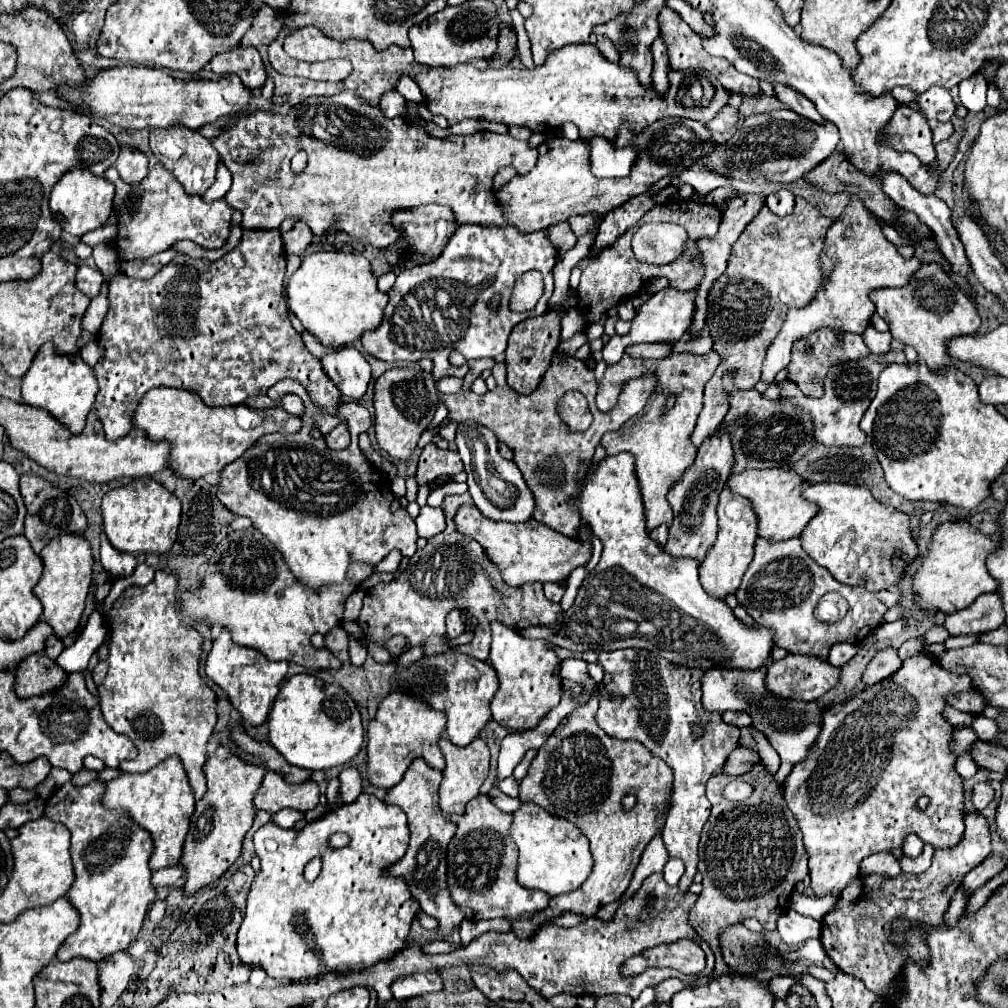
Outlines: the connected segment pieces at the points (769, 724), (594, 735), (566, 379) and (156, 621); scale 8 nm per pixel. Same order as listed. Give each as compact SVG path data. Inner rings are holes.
M766 666L756 668L756 672L744 672L744 668L710 668L704 672L702 680L702 704L710 712L748 712L752 718L752 726L760 730L772 748L780 754L780 770L776 772L776 782L784 782L790 770L808 756L808 748L814 744L820 734L822 712L824 708L818 702L800 702L800 700L782 700L782 696L772 696L764 688Z
M592 696L588 704L578 706L570 716L566 716L554 734L542 744L526 778L520 782L520 800L534 802L550 814L576 824L576 828L580 828L580 832L590 840L594 856L594 870L578 890L554 896L538 916L532 920L520 918L512 924L512 932L524 940L564 912L590 918L596 916L602 906L620 900L634 876L642 850L660 834L656 818L670 804L674 776L668 764L654 758L636 740L616 740L600 730L594 718L596 708L598 700ZM628 792L636 794L638 804L630 812L624 812L620 798Z
M554 356L552 368L548 368L548 372L544 374L544 380L540 382L540 388L536 388L536 392L532 394L518 394L516 390L508 388L505 363L497 363L492 368L492 374L498 386L496 390L490 390L484 396L478 396L472 390L460 390L456 394L442 396L442 402L448 408L450 420L460 422L460 420L472 418L482 426L490 428L498 436L498 442L504 442L506 446L510 446L514 452L514 462L520 468L524 482L528 484L536 500L532 518L554 528L564 536L578 540L582 518L580 518L580 512L576 512L576 508L568 504L568 500L572 500L572 496L580 492L580 480L584 480L584 472L588 472L588 464L592 462L592 456L596 446L600 444L600 438L608 430L618 430L622 424L626 424L646 406L652 386L656 384L654 378L644 376L644 378L630 380L624 392L620 394L620 404L616 404L612 412L600 412L594 402L594 396L596 396L594 370L586 368L584 362L572 356ZM568 390L578 390L586 396L589 410L594 416L594 422L586 432L570 432L558 418L556 400Z
M156 572L156 578L148 586L130 586L126 588L120 598L112 604L106 614L106 622L112 628L112 642L108 654L108 674L98 690L102 714L106 722L120 734L132 738L140 754L130 760L122 762L120 770L130 774L144 774L162 760L170 756L178 756L182 766L186 768L186 776L190 780L194 798L200 800L206 792L206 778L202 766L206 762L206 744L216 726L216 694L204 684L198 672L198 658L202 652L202 636L184 626L178 618L176 610L176 576L166 572Z

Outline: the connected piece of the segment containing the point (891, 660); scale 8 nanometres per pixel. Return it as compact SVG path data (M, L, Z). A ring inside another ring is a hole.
M886 648L886 650L878 652L876 658L868 664L868 668L866 668L864 676L862 676L862 682L866 686L872 686L872 684L892 676L900 666L902 666L902 660L898 658L896 650L894 648Z

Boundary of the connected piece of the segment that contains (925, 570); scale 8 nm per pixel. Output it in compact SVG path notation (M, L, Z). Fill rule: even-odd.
M944 522L932 532L928 552L922 556L922 564L912 576L912 590L916 606L922 612L952 614L968 608L980 594L996 592L998 584L986 570L986 556L996 550L996 540L980 534L966 522Z

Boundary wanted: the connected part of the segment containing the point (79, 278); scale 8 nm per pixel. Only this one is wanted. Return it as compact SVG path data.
M82 264L76 272L76 288L80 288L84 294L88 294L90 298L98 296L102 286L102 274L98 270L94 270L88 264Z

